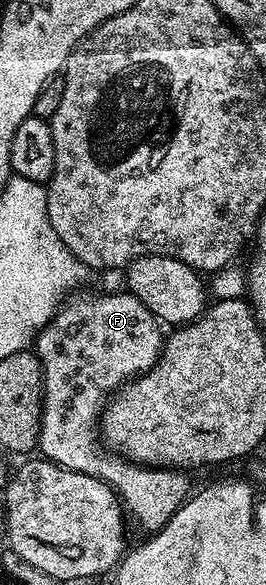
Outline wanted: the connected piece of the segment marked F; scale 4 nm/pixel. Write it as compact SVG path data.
M121 291L122 293L86 293L83 297L71 296L55 313L53 319L47 323L43 329L38 330L36 334L36 345L38 341L38 349L36 348L36 356L39 363L42 364L42 414L38 423L38 443L37 452L41 454L47 461L54 461L60 467L71 469L72 471L80 471L84 475L92 475L96 479L100 479L105 485L110 486L115 493L118 494L118 500L121 501L125 516L128 518L129 524L134 525L142 532L142 535L153 535L160 532L168 523L168 519L172 519L172 515L176 515L176 511L186 498L191 496L190 481L185 472L180 469L163 469L161 467L143 467L127 461L126 458L118 456L116 453L110 452L105 444L100 440L100 418L102 410L106 408L106 402L122 388L128 381L134 380L135 377L141 377L143 373L147 373L151 367L158 362L158 358L162 355L162 346L164 344L164 333L161 333L160 322L157 317L153 317L148 311L148 307L144 307L144 303L140 303L140 299L133 297L129 291Z

